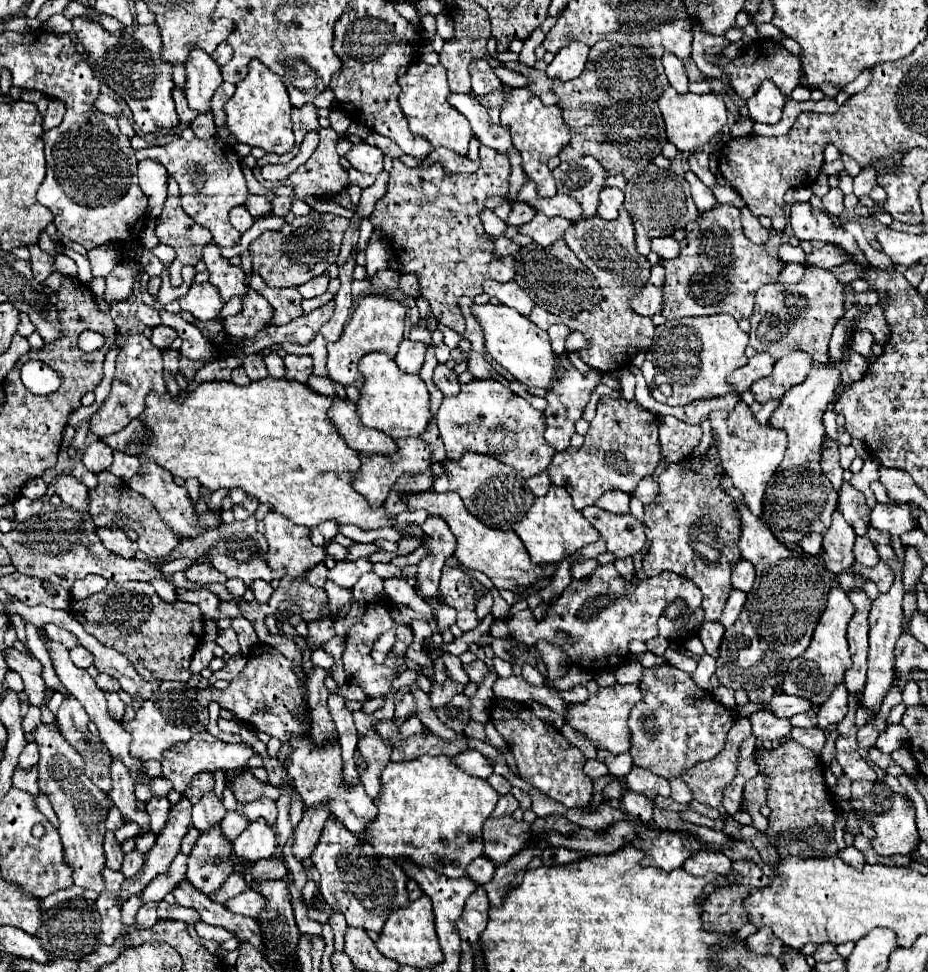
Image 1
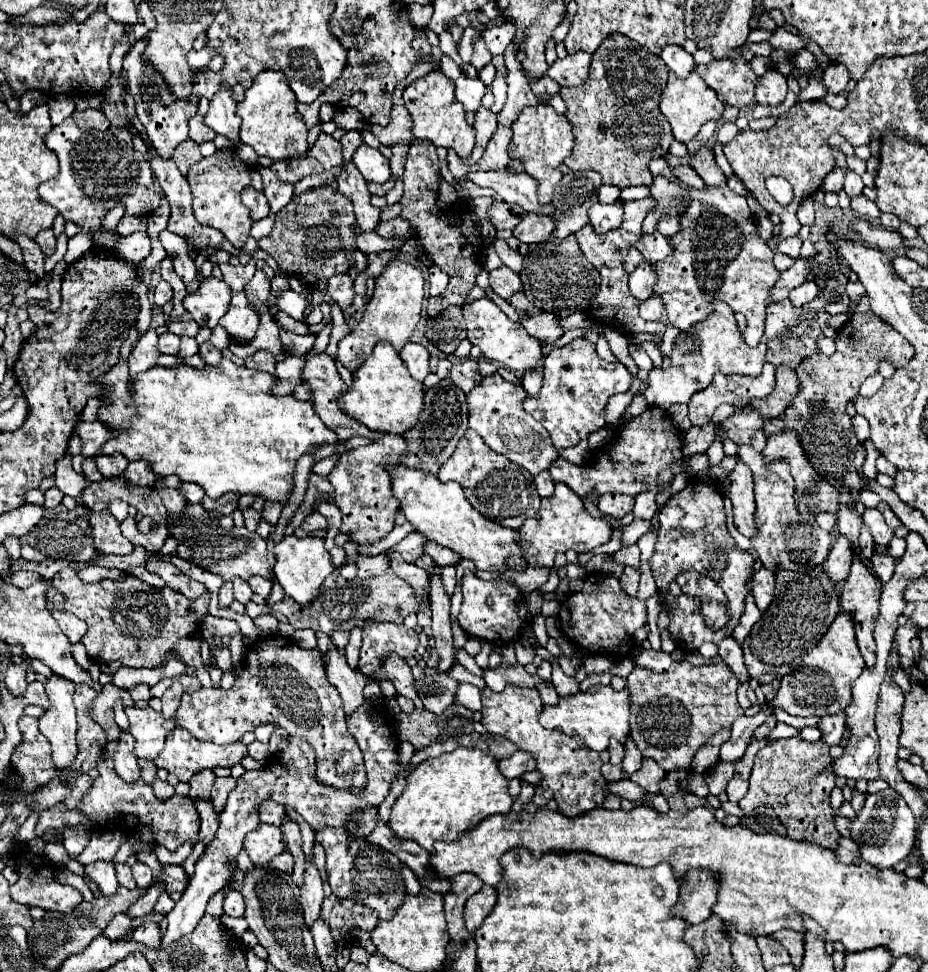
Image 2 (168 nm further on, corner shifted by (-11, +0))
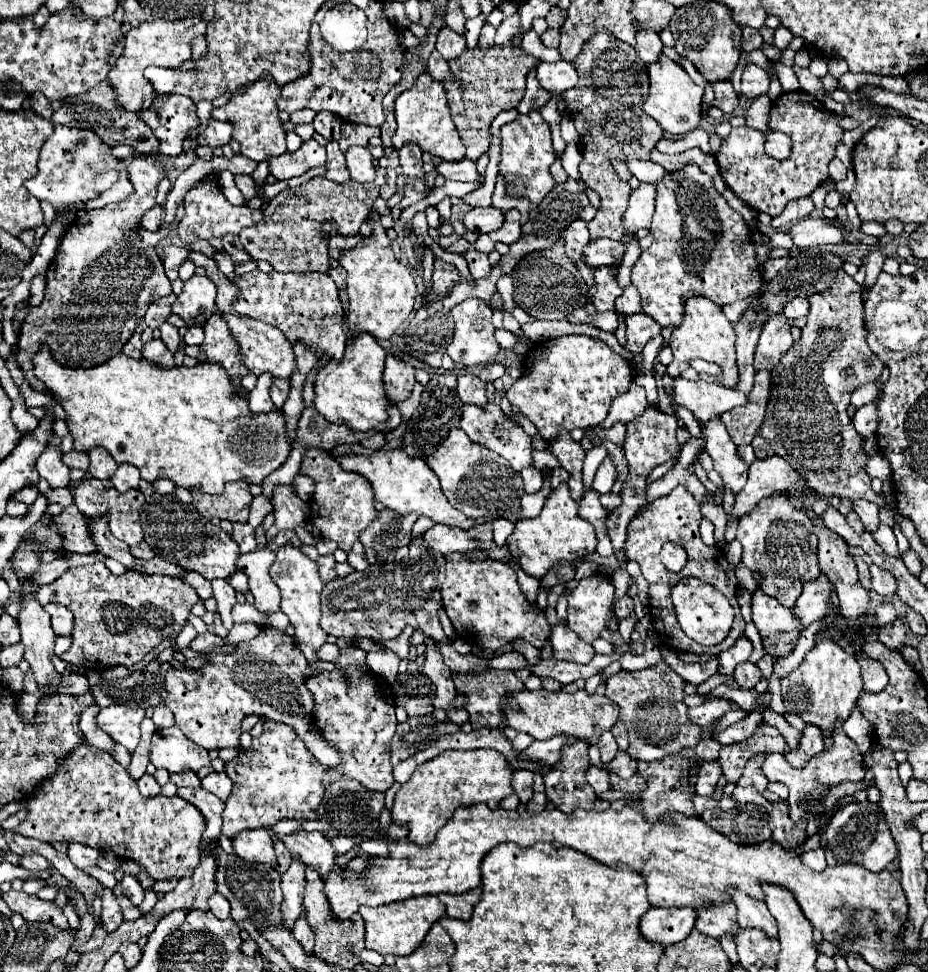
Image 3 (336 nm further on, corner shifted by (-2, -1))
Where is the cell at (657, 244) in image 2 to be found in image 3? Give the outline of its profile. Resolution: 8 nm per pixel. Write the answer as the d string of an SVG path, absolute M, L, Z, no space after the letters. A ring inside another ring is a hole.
M595 239L589 241L583 249L585 265L591 269L599 269L603 265L615 263L615 259L623 259L623 243L615 243L611 239Z

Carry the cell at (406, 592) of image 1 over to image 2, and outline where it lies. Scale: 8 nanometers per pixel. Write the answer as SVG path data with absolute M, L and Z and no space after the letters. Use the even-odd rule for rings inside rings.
M384 554L378 556L360 556L356 562L358 580L366 580L372 576L382 576L390 570L390 560Z

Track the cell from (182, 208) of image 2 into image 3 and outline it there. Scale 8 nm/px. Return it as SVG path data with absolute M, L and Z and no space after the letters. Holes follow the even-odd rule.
M101 81L83 95L65 97L63 105L53 111L51 123L75 127L75 129L89 129L89 131L97 133L103 139L103 143L107 143L107 145L129 145L143 155L157 155L159 153L159 141L155 139L155 135L151 133L147 123L141 121L137 113L119 111L115 107L115 97L113 95L115 93L111 91L111 85L107 81Z

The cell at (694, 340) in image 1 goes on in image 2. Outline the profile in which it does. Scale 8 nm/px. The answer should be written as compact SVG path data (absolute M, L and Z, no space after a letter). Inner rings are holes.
M716 302L714 312L708 318L676 336L674 350L670 354L670 366L654 368L648 374L648 382L642 394L646 396L650 406L668 410L672 404L686 404L696 394L696 390L708 388L712 384L714 372L722 370L724 374L756 376L760 374L764 362L766 362L766 344L760 342L756 348L750 348L740 334L732 308L726 302ZM680 344L684 344L682 352Z

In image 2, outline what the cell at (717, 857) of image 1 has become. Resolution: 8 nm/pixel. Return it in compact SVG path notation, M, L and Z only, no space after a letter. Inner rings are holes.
M706 868L688 870L674 914L684 918L688 924L704 922L712 914L718 890L720 882L716 880L716 874L712 874L712 870Z

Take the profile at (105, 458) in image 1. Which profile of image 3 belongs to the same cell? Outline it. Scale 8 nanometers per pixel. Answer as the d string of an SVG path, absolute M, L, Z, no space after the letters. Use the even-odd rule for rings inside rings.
M93 447L87 451L89 455L89 475L95 479L111 479L111 475L117 471L117 463L103 451L103 447Z

